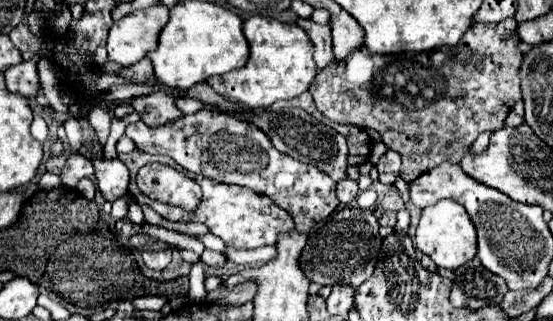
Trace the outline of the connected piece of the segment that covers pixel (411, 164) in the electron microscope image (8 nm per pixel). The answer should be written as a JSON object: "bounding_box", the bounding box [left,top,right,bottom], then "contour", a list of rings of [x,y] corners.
{"bounding_box":[309,18,523,182],"contour":[[[513,18],[499,22],[497,26],[471,26],[461,38],[465,44],[441,48],[429,56],[371,54],[367,48],[357,48],[345,62],[335,62],[317,72],[309,92],[317,104],[317,110],[325,118],[377,130],[381,134],[381,142],[389,150],[401,154],[401,178],[411,182],[441,162],[459,164],[481,132],[495,132],[503,128],[507,114],[515,102],[521,100],[519,64],[523,56],[517,48],[519,38],[513,34],[515,28],[517,22]]]}

